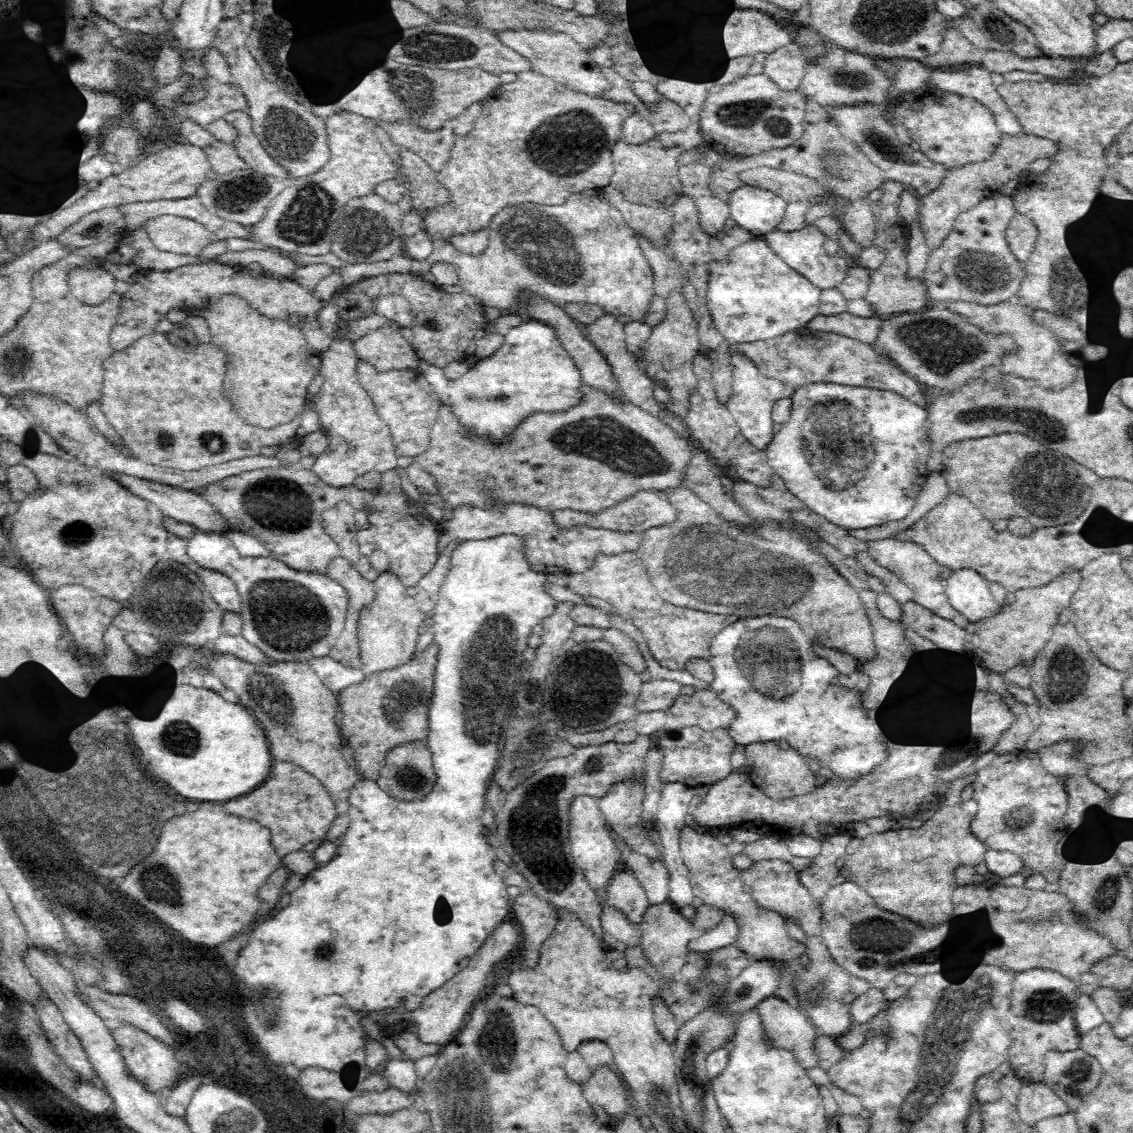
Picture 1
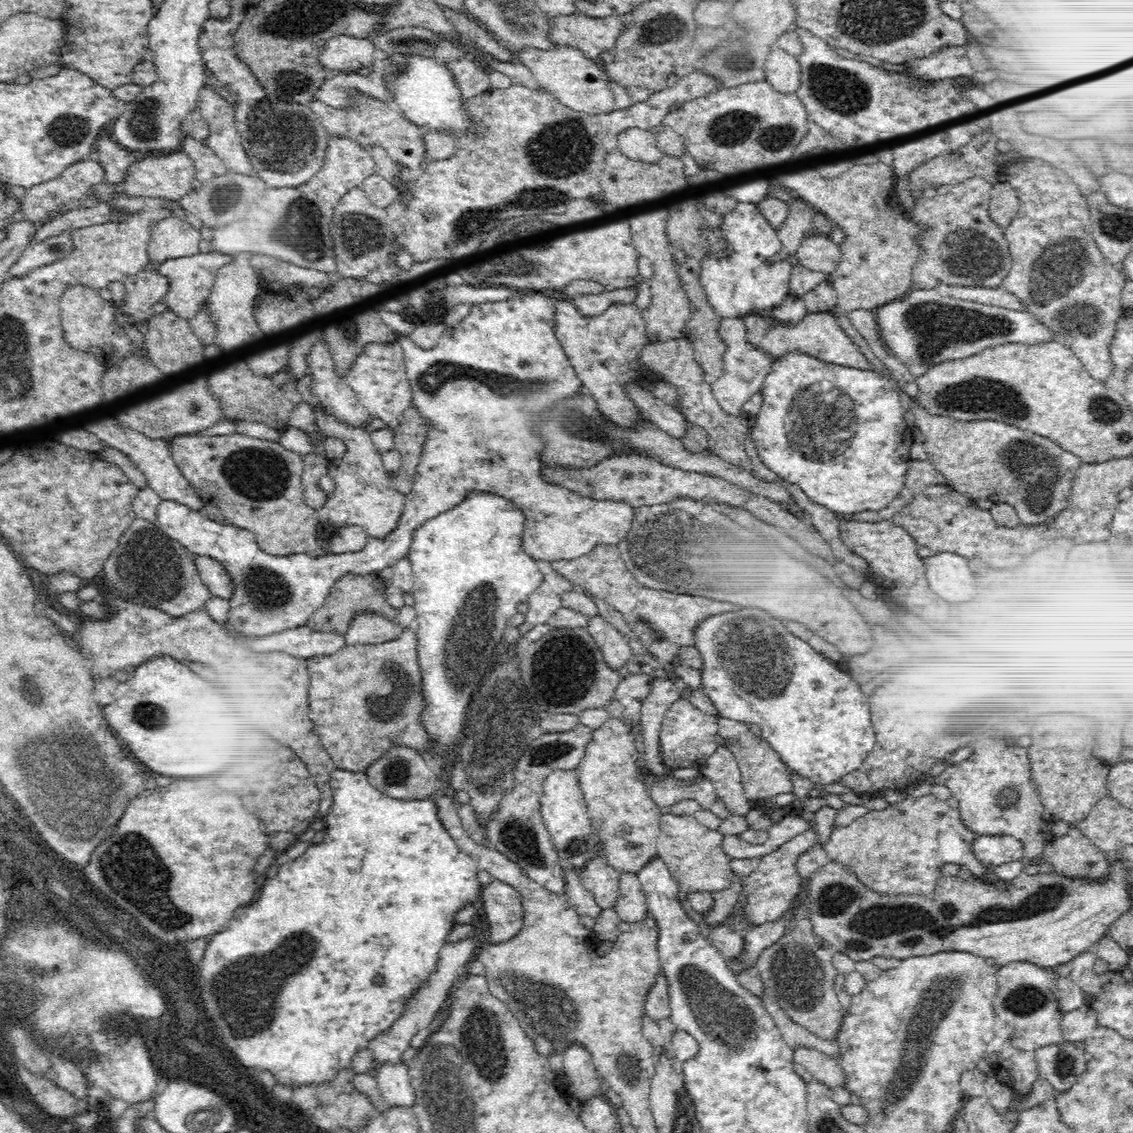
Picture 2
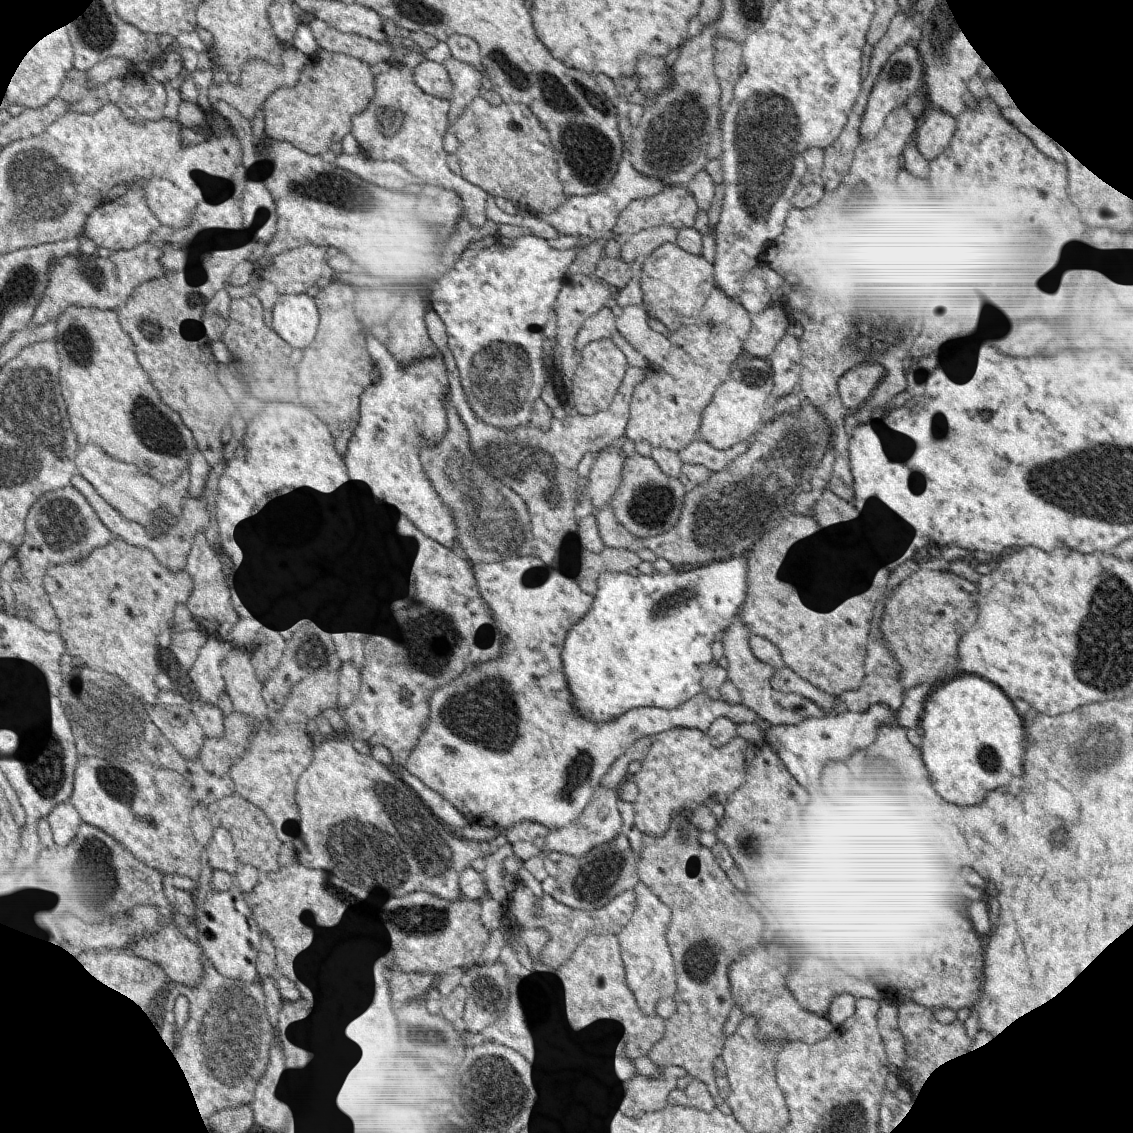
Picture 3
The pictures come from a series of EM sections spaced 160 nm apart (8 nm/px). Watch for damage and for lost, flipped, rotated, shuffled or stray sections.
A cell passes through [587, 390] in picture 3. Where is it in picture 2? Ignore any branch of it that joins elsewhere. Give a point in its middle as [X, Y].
[687, 736]

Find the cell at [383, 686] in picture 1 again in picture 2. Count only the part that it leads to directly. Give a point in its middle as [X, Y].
[361, 700]

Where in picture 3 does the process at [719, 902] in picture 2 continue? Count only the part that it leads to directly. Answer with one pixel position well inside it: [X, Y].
[644, 244]

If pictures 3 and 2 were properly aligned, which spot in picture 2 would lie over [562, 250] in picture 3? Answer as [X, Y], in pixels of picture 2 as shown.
[782, 793]

